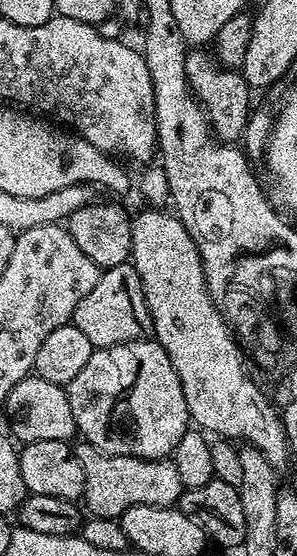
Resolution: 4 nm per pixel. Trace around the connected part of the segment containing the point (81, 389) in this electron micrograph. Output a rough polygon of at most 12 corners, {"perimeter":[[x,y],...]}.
{"perimeter":[[127,343],[139,359],[131,395],[135,443],[103,435],[103,355],[66,386],[76,432],[105,455],[166,459],[189,427],[159,343]]}

